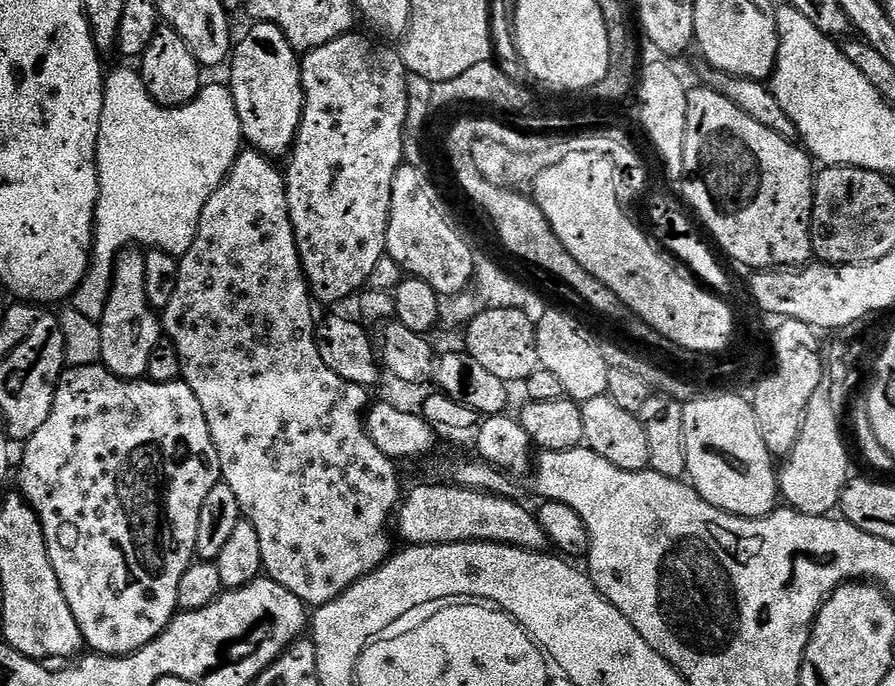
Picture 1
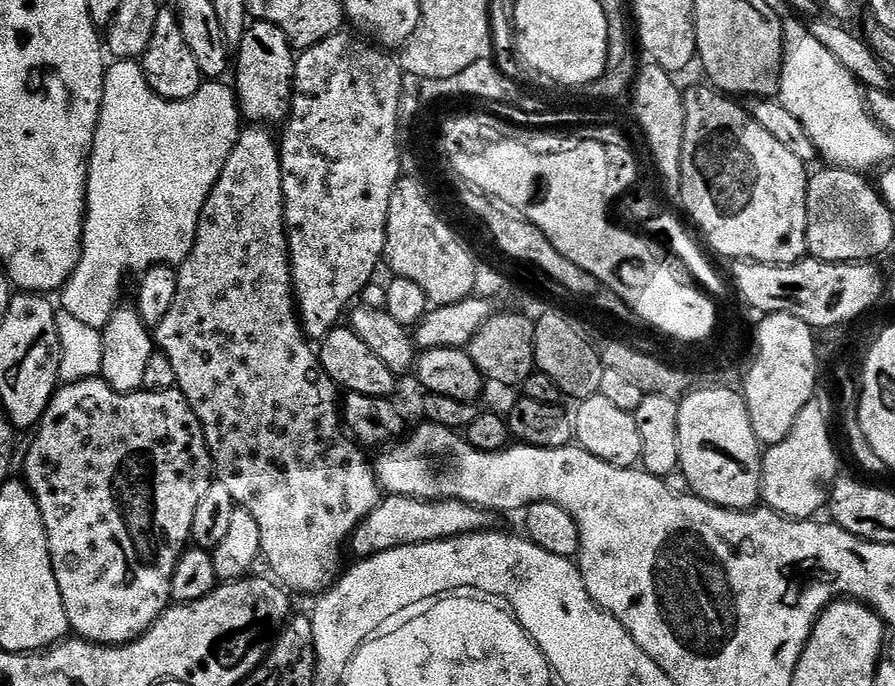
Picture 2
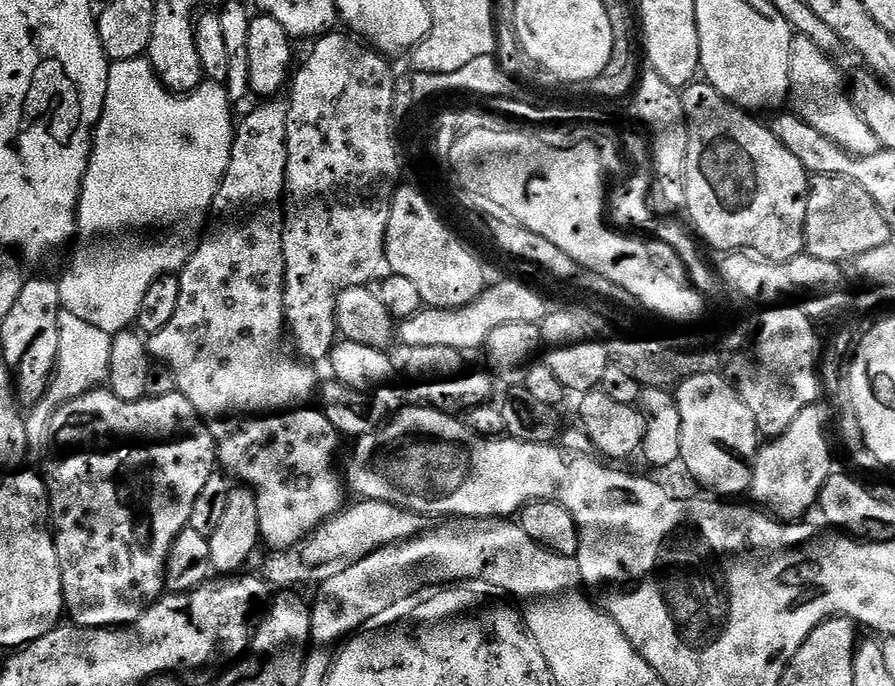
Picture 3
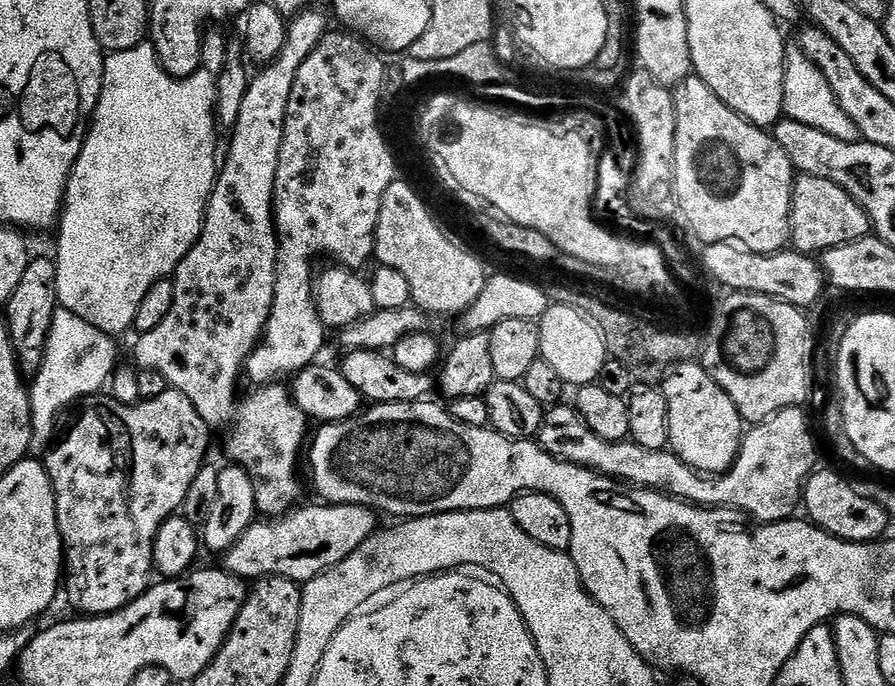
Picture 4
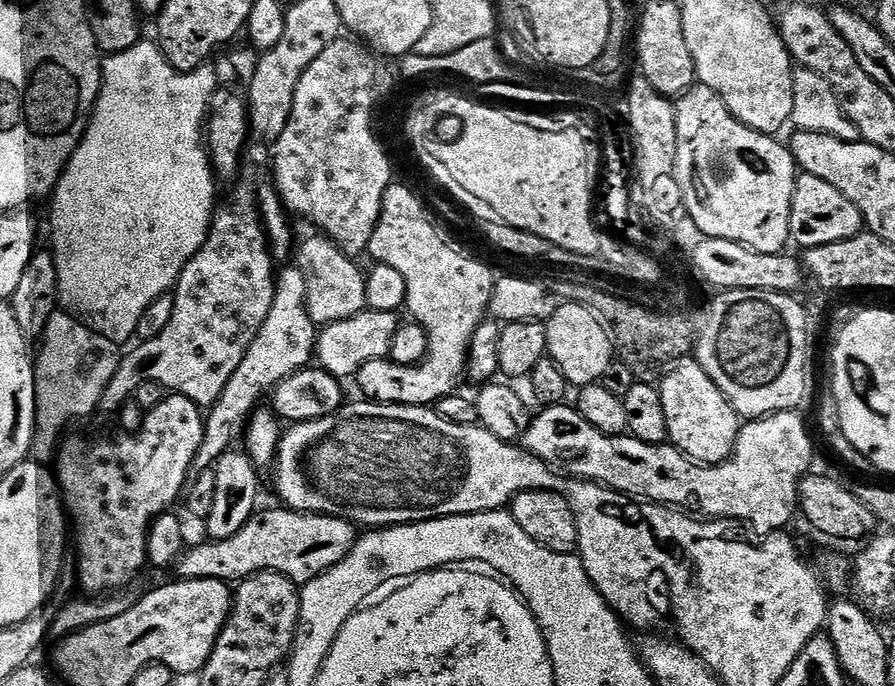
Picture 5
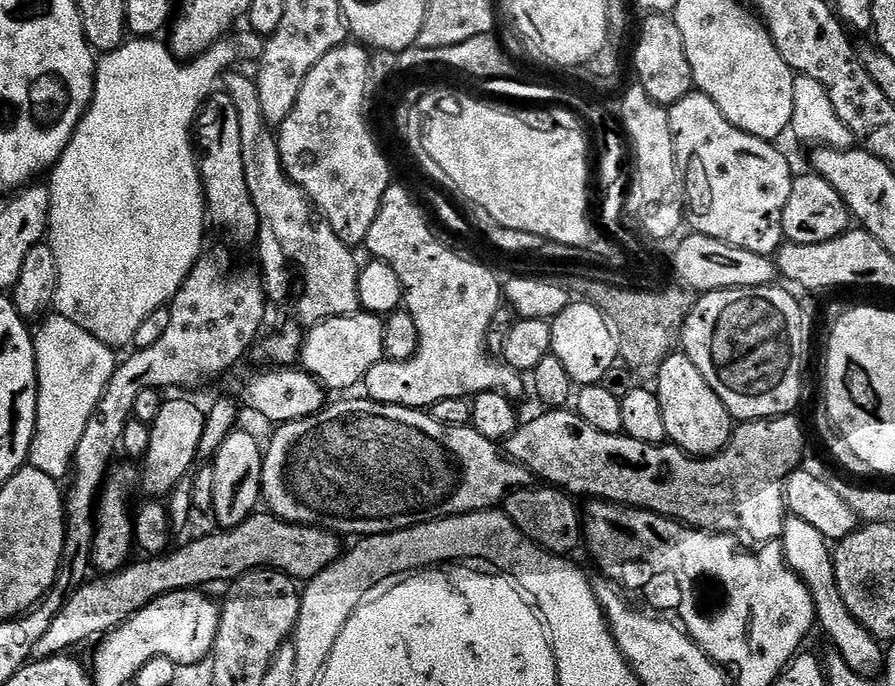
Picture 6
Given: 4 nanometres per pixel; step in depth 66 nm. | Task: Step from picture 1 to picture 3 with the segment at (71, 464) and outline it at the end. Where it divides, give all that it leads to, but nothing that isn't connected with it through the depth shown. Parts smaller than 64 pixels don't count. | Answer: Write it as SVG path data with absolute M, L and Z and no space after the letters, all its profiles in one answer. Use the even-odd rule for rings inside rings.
M99 386L58 408L53 414L51 427L54 429L54 447L44 460L49 459L44 464L42 475L44 483L48 485L48 507L52 513L52 535L56 537L58 566L62 570L67 619L72 619L69 621L77 628L123 628L134 623L148 607L165 595L164 571L168 565L168 555L178 534L182 534L182 530L189 527L188 519L194 510L198 494L202 494L202 486L206 486L208 479L217 471L216 443L194 406L190 406L188 399L178 391L126 402L109 392L107 387Z

